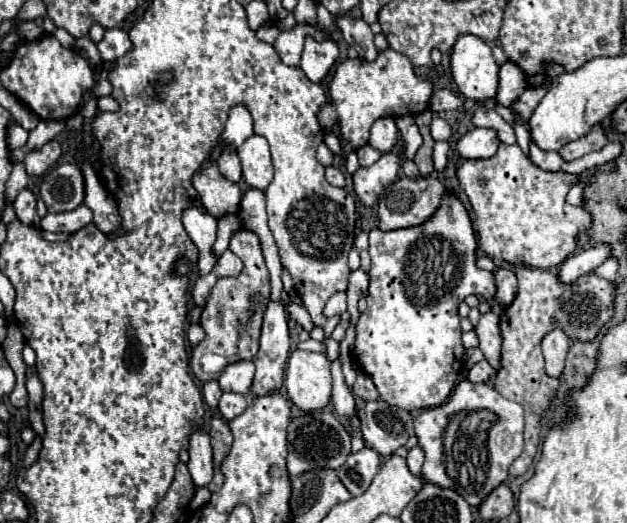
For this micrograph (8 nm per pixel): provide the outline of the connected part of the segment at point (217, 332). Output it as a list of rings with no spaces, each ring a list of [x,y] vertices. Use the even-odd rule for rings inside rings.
[[[240,230],[230,238],[230,250],[236,256],[240,256],[240,260],[244,262],[244,268],[236,278],[220,278],[212,288],[208,302],[202,310],[200,324],[206,332],[206,338],[198,346],[194,346],[190,360],[193,374],[202,382],[218,379],[227,364],[234,364],[240,360],[252,360],[256,356],[264,304],[268,304],[270,300],[270,274],[264,264],[258,236],[250,230]]]

